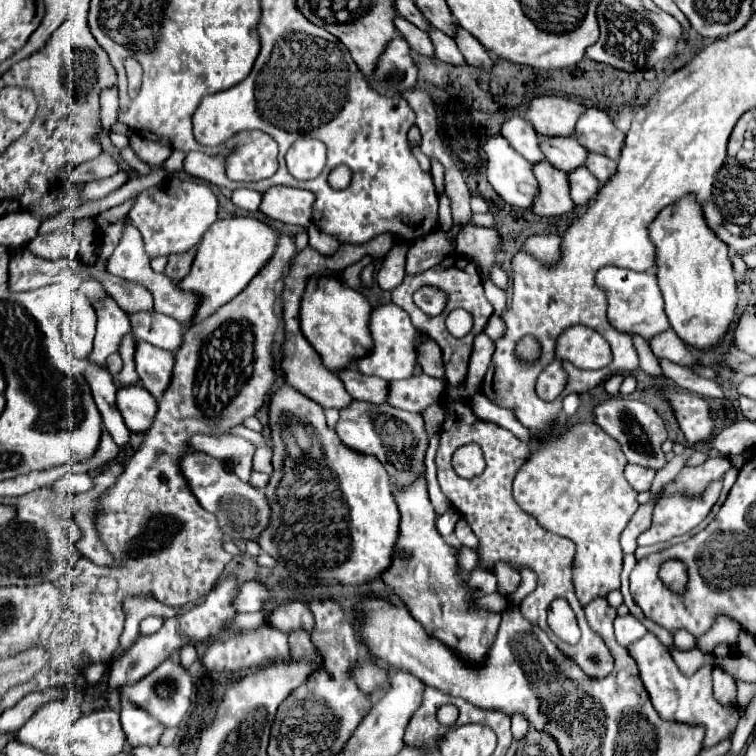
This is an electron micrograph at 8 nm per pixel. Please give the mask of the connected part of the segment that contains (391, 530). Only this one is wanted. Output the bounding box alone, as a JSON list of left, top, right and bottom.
[257,385,399,585]

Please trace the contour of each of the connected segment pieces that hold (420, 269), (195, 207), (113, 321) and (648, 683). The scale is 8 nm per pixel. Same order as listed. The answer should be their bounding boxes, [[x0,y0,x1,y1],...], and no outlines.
[[407,224,462,275],[127,179,217,257],[93,299,131,363],[627,632,743,749]]

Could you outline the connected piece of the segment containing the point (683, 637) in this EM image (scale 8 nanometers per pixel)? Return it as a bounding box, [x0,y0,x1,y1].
[673,631,697,651]

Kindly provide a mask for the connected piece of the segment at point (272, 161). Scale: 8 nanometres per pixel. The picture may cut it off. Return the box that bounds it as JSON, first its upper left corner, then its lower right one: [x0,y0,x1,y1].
[225,131,277,181]

